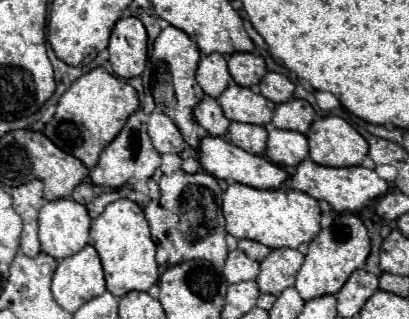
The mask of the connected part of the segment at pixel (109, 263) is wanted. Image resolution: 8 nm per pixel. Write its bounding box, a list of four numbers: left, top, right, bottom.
[90,197,158,297]

